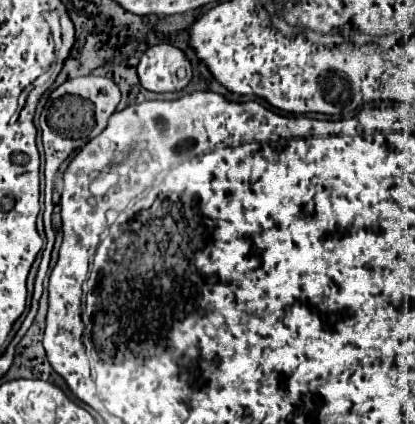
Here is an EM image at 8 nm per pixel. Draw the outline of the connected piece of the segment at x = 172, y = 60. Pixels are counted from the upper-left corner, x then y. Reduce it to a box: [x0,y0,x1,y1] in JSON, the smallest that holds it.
[137,43,191,93]

